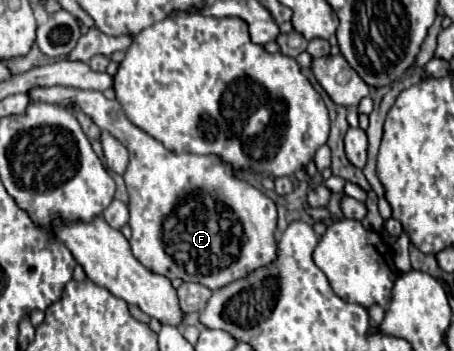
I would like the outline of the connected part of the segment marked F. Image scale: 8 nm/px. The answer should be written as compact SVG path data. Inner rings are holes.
M32 87L28 91L30 101L52 103L72 111L86 113L100 129L106 129L114 139L118 139L130 153L130 165L124 175L126 189L130 195L130 227L132 227L132 253L134 257L144 263L154 273L166 275L168 279L182 279L206 285L208 289L216 291L226 287L228 283L250 275L252 271L266 267L276 259L278 243L274 237L276 231L276 205L264 193L234 177L234 173L226 171L226 165L216 155L190 155L180 153L174 155L160 141L150 137L146 131L130 123L114 99L106 99L100 91L82 91L72 87Z

